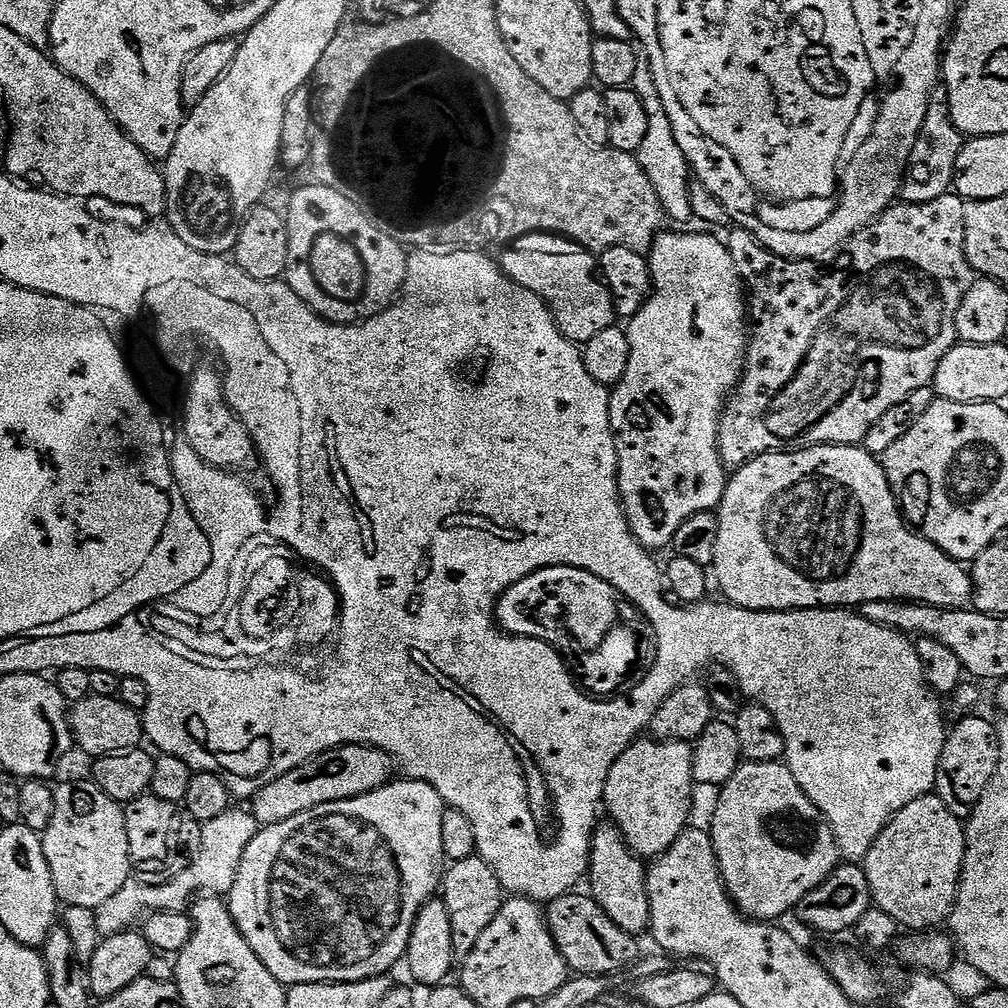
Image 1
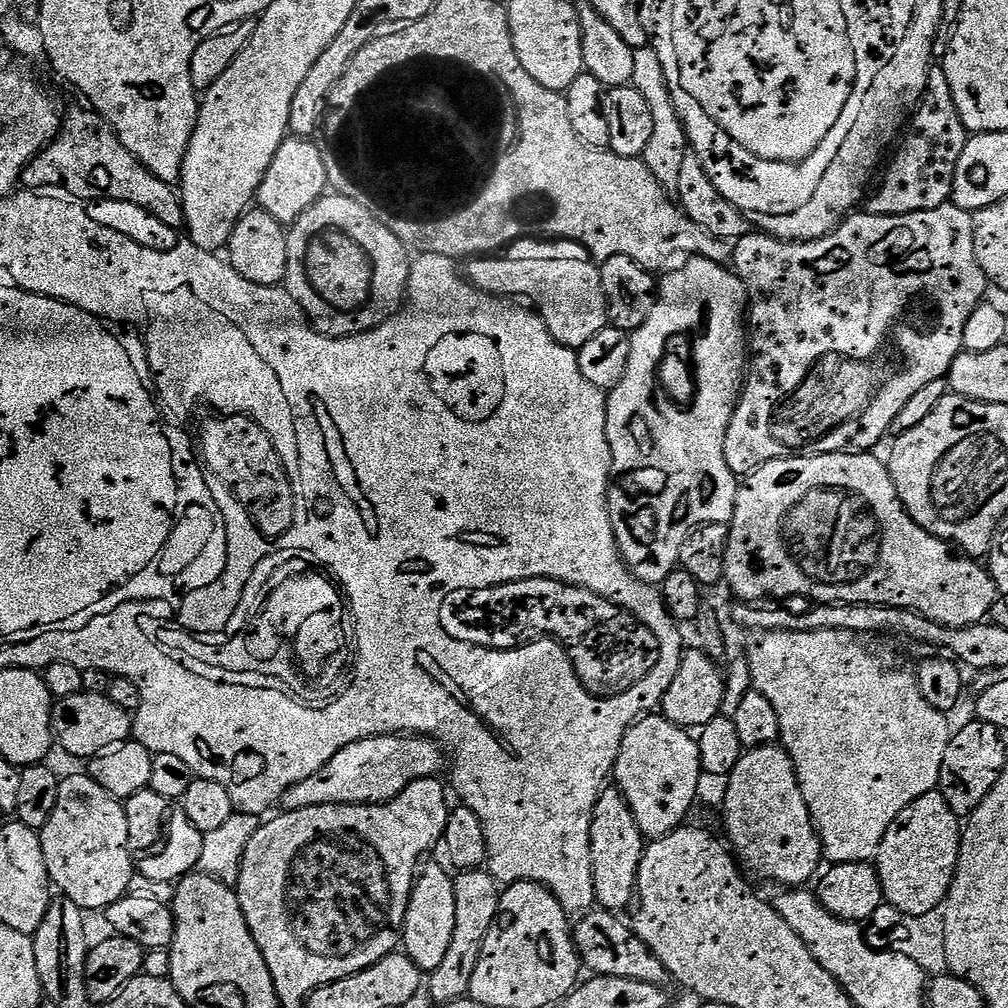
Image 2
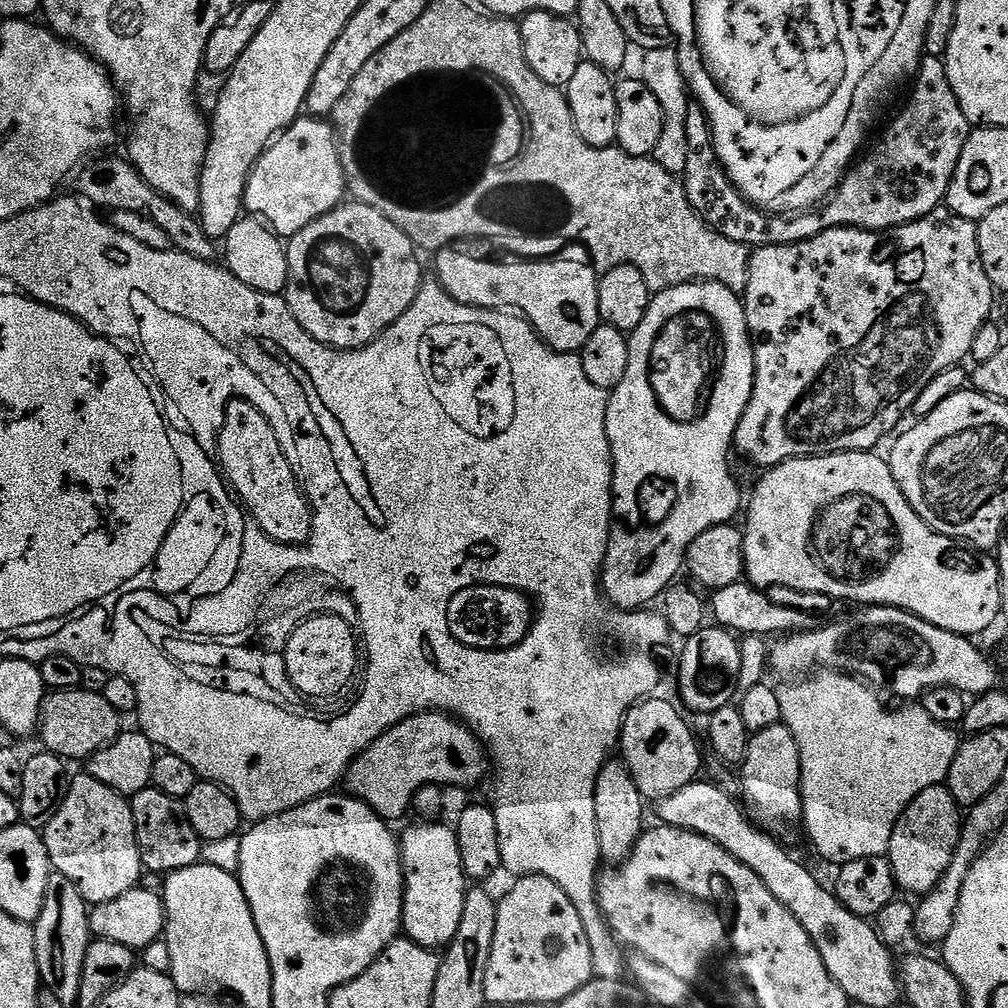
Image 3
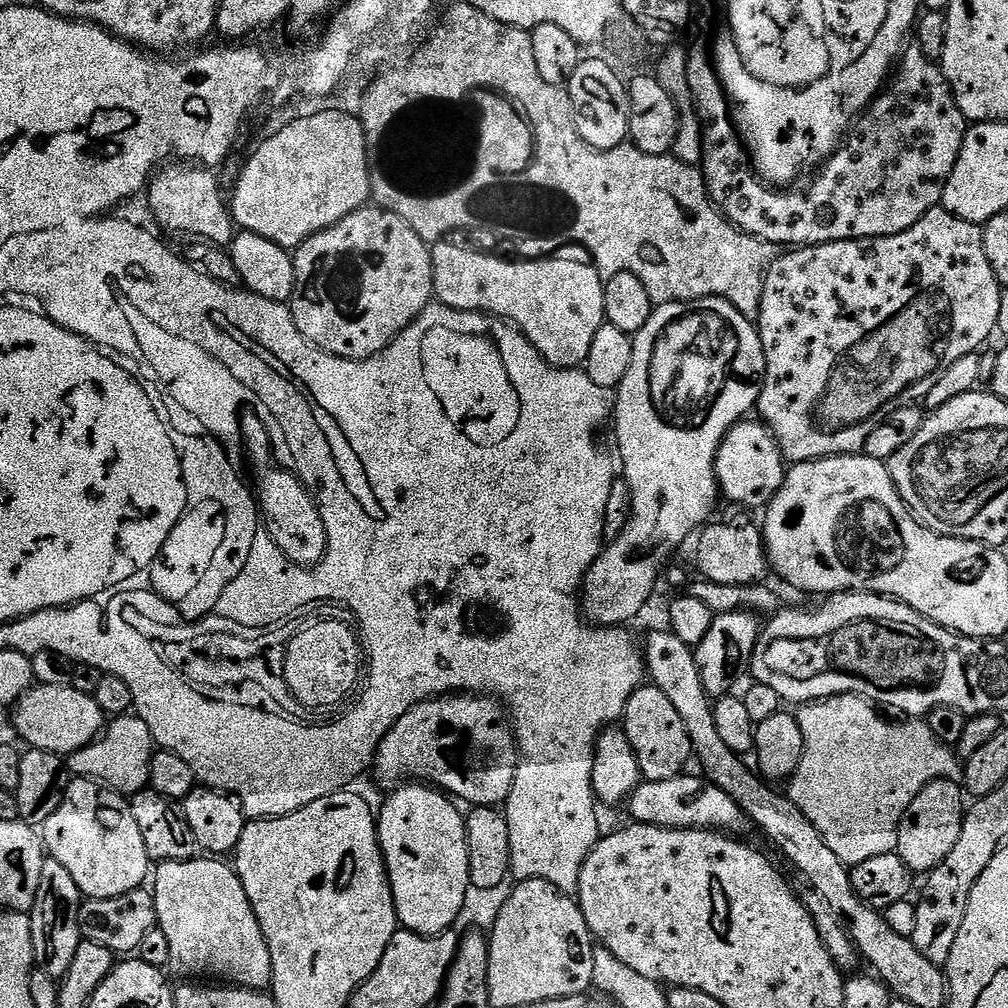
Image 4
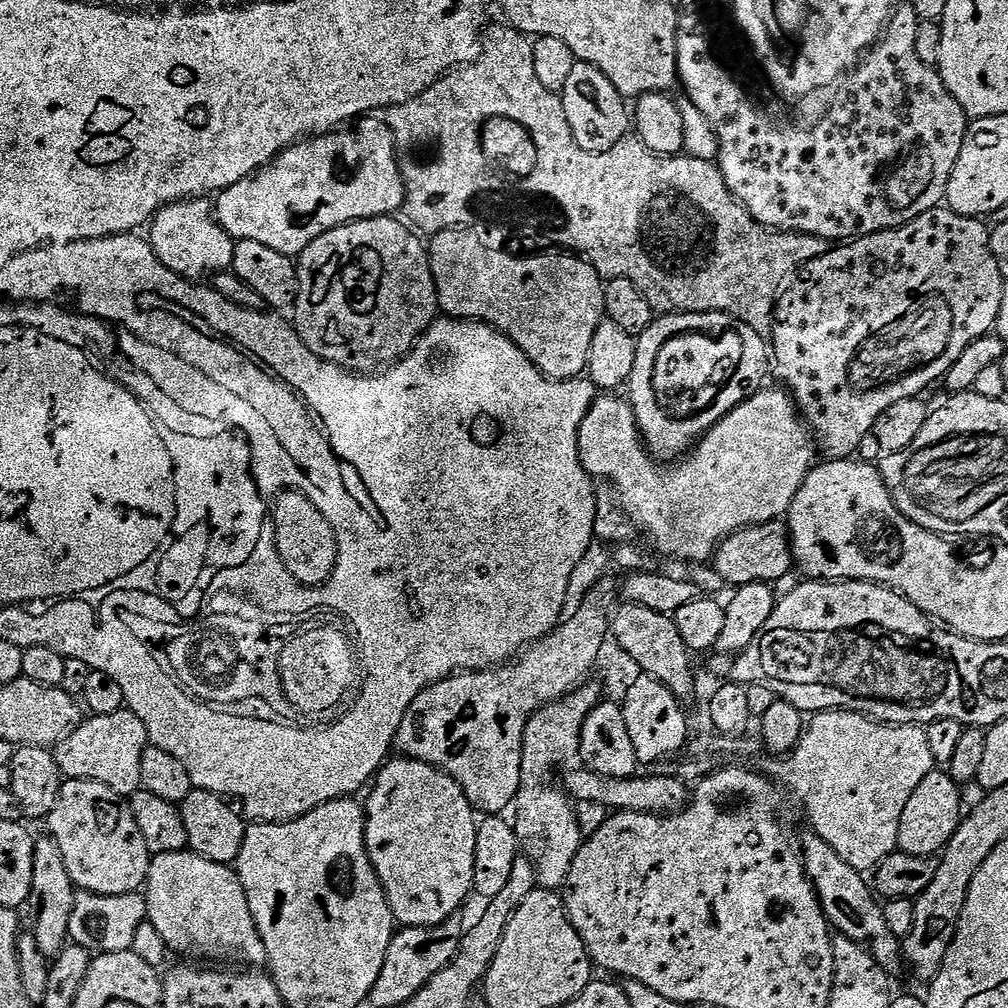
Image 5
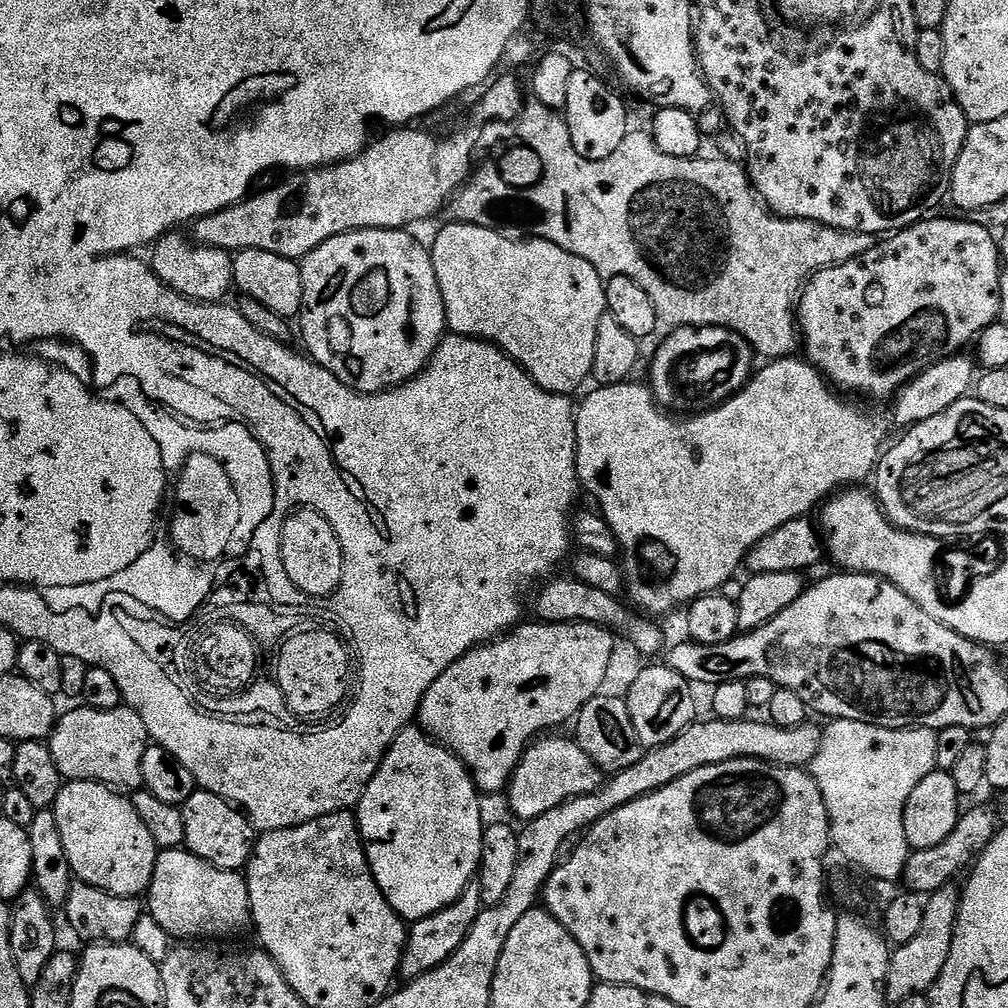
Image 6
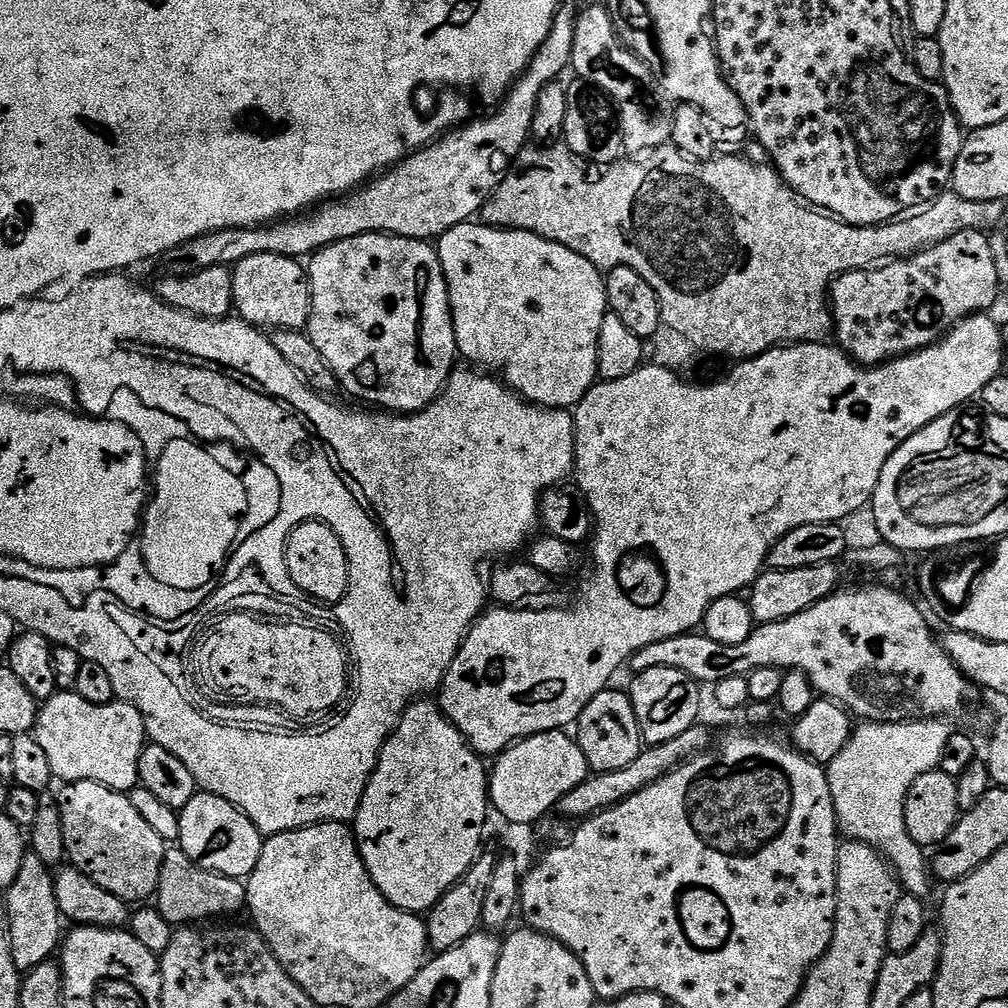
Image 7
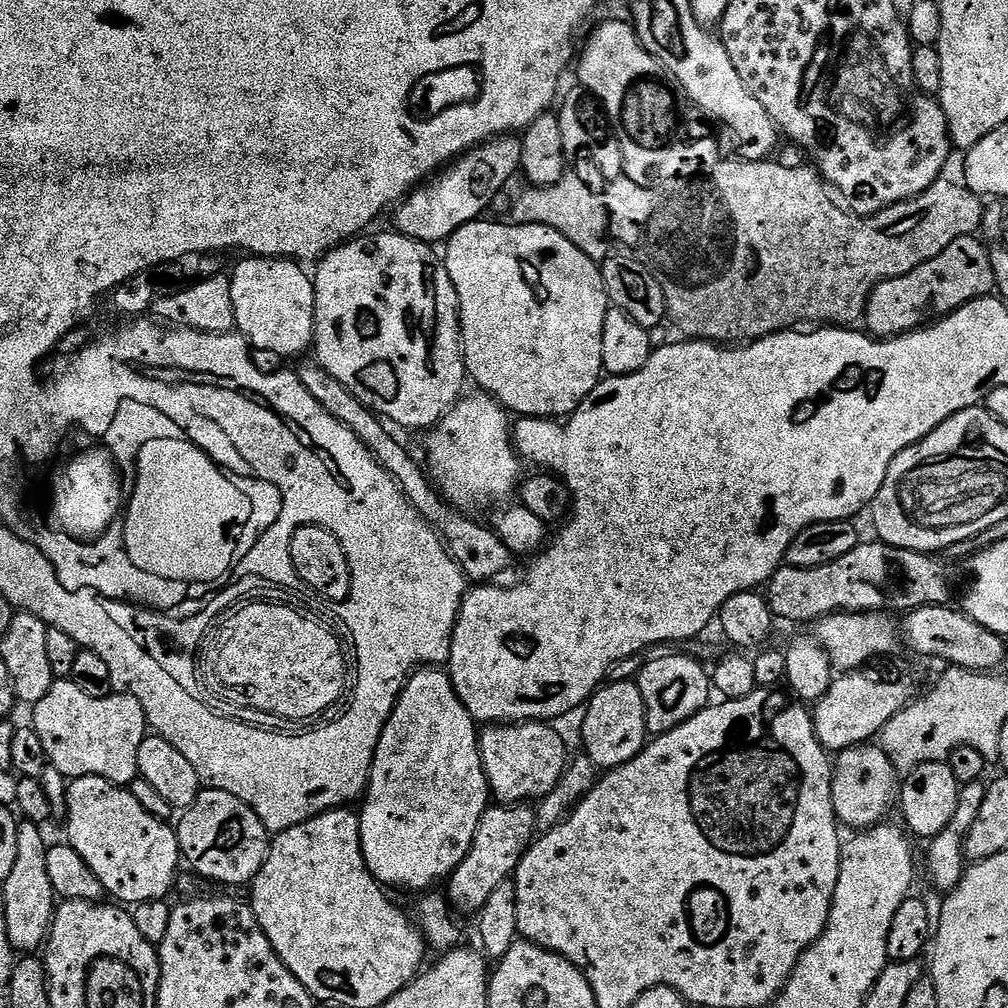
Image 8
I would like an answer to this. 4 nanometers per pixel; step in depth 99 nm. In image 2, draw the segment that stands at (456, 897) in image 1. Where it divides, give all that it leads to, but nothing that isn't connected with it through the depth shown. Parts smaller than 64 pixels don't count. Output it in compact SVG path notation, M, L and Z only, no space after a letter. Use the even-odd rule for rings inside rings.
M487 870L460 872L454 880L454 938L450 938L450 950L438 970L427 977L426 992L429 992L437 1005L443 1006L455 1000L463 1000L470 990L470 978L474 978L474 966L482 954L482 942L490 934L490 926L500 905L501 885Z

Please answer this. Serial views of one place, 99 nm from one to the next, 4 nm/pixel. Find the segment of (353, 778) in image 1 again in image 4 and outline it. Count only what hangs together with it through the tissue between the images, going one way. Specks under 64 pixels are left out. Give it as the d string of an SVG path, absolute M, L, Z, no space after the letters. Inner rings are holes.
M449 694L446 696L437 696L435 700L423 700L421 704L414 706L406 714L402 714L402 718L398 718L398 722L388 731L386 738L382 738L382 742L378 746L374 761L374 772L377 772L386 783L392 784L388 786L396 786L401 782L427 782L429 785L439 786L447 795L455 798L457 801L463 802L465 800L468 806L496 808L507 801L510 790L514 786L517 763L518 749L516 746L516 737L505 709L495 699L483 694Z

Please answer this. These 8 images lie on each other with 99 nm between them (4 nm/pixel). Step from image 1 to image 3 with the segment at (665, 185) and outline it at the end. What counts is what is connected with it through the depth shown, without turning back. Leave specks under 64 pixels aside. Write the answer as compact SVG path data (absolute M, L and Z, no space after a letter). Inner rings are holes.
M675 47L649 48L643 53L644 61L640 64L639 79L650 86L654 98L658 98L664 115L662 135L658 138L658 146L654 146L651 159L662 166L672 176L683 177L686 170L687 143L686 143L686 114L690 103L688 84L684 80L682 69L679 66L678 54Z

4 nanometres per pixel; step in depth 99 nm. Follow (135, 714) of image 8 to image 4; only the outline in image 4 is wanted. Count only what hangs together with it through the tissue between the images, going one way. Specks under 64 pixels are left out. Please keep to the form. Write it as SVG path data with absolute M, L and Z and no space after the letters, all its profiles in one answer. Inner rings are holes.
M129 714L115 717L96 739L67 757L66 768L73 777L95 780L105 788L111 788L121 796L131 798L149 787L150 762L153 755L154 741L150 726L146 726L140 716Z

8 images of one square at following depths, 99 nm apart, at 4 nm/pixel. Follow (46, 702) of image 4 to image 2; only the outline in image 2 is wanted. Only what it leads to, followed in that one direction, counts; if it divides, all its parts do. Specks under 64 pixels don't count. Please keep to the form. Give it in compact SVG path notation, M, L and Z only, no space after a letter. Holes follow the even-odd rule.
M79 692L65 700L56 700L52 706L52 731L57 745L60 744L81 762L99 756L117 744L123 744L132 736L133 717L102 692Z

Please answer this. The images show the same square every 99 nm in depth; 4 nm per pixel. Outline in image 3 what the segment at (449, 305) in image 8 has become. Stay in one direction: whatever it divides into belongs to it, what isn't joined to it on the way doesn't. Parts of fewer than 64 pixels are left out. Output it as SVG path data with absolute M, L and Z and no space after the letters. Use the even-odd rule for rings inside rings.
M359 202L341 203L340 207L327 212L322 218L310 222L298 234L287 241L288 286L286 299L294 318L318 342L331 348L365 348L383 332L414 302L422 283L418 249L412 239L390 218L378 210Z

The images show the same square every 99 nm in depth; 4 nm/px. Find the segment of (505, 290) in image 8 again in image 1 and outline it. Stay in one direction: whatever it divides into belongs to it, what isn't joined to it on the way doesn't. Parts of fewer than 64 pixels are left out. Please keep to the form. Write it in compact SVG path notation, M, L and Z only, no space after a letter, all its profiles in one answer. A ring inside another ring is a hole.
M512 246L507 249L508 252L504 257L499 257L498 263L501 268L503 268L504 273L508 275L511 280L518 282L518 286L526 286L526 290L530 290L534 294L538 294L545 302L547 302L548 307L552 309L552 315L556 318L556 325L562 330L562 334L567 340L571 340L573 344L577 346L583 346L590 342L590 338L595 338L598 334L602 334L602 330L613 327L617 323L618 313L616 310L616 305L613 301L611 294L608 292L607 288L604 287L603 283L598 279L598 260L593 253L587 250L575 250L576 252L535 252L532 248L516 248L520 246Z

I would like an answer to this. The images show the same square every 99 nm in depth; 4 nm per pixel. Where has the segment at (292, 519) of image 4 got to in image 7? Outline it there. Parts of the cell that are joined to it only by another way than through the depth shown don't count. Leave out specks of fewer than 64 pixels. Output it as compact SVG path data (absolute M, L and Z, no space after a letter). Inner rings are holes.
M303 520L286 542L286 566L290 570L290 578L294 578L294 586L302 590L305 597L325 606L339 605L348 589L348 559L346 550L330 530L320 520Z

